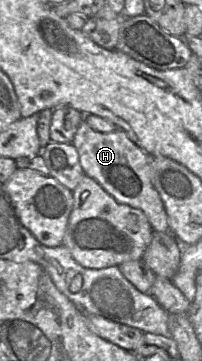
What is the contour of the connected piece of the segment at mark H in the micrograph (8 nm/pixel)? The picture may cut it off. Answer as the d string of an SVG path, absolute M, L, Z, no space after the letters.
M83 119L74 135L72 145L77 150L85 175L93 178L118 203L140 209L148 219L153 231L169 233L168 217L158 191L152 184L149 172L150 156L134 144L122 130L101 133L92 129Z

